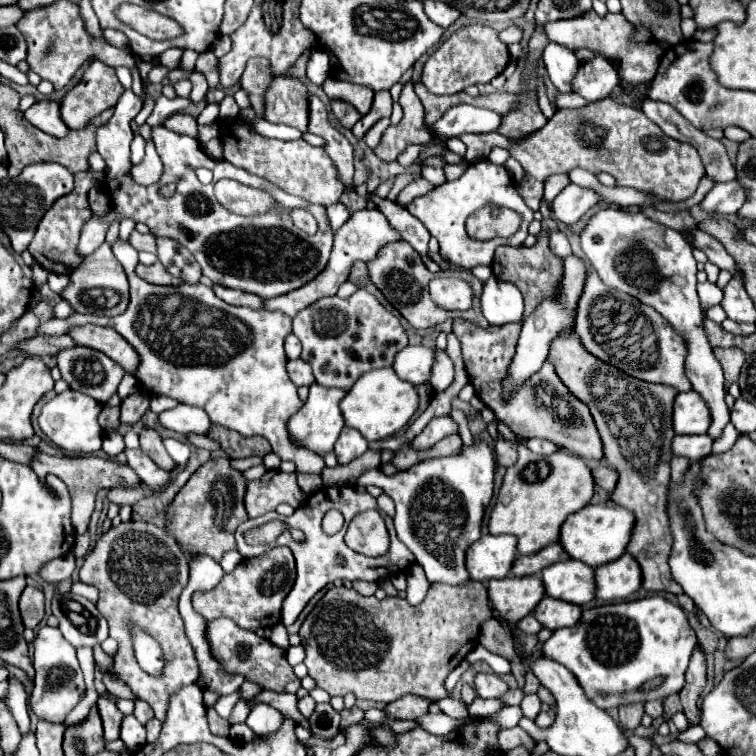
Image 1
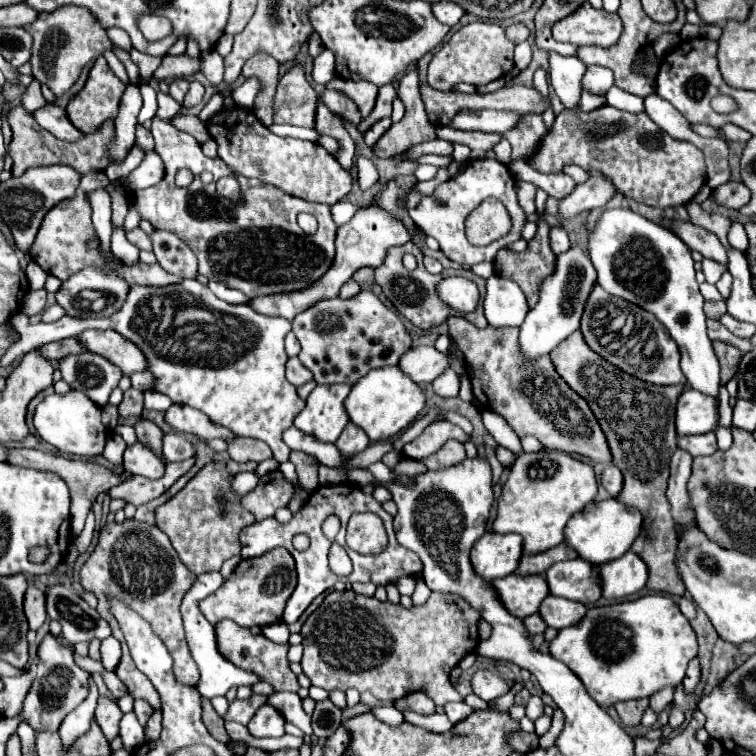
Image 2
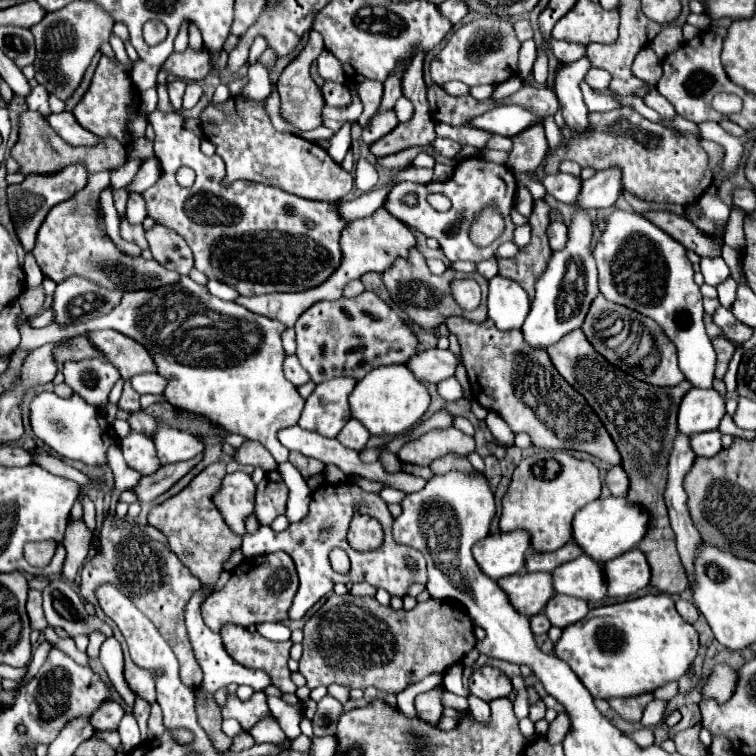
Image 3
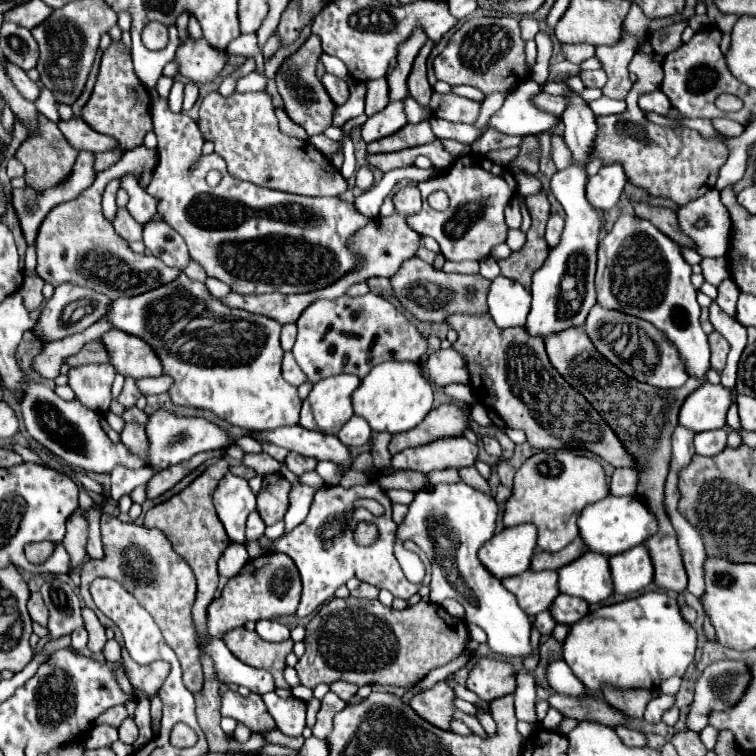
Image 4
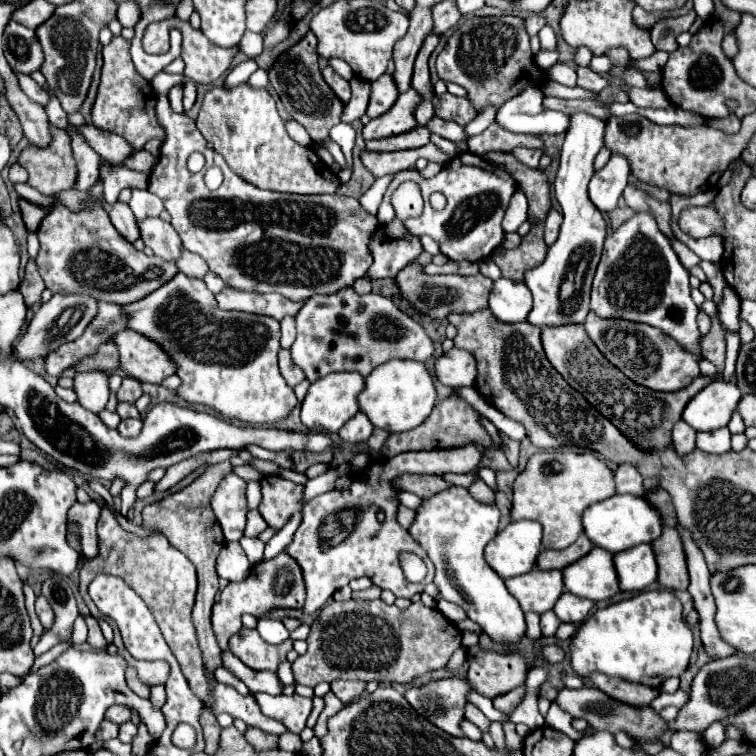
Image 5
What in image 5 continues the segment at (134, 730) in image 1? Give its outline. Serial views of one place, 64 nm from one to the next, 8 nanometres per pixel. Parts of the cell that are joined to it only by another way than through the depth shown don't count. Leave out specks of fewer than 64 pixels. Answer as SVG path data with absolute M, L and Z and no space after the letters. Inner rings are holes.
M124 722L122 726L120 726L120 734L118 734L118 738L122 740L122 742L126 742L126 744L130 744L132 742L132 738L136 736L136 724L134 722Z

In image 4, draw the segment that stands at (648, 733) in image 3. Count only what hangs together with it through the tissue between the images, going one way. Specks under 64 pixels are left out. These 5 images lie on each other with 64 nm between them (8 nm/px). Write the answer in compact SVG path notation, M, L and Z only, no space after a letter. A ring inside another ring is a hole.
M620 726L616 728L616 734L620 736L620 740L626 744L626 746L644 746L646 744L646 736L638 730L632 730L632 728L626 728L626 726Z

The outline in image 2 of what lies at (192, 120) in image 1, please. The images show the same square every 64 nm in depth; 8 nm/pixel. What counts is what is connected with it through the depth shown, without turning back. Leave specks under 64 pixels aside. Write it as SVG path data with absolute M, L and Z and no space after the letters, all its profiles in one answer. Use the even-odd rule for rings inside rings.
M176 115L171 119L172 124L179 130L187 132L196 140L203 144L210 139L207 128L200 122L199 118L194 115Z

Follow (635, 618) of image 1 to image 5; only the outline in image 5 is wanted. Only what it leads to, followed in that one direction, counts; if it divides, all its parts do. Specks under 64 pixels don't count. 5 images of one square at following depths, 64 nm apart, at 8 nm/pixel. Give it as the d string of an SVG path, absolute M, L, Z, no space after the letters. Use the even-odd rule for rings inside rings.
M648 590L640 592L634 598L616 602L608 608L596 610L576 632L572 646L570 646L570 658L572 668L588 678L592 672L604 672L608 676L624 676L626 680L636 680L640 684L648 684L652 688L662 686L662 678L680 676L692 656L692 632L686 622L682 622L682 602L674 596L672 590Z

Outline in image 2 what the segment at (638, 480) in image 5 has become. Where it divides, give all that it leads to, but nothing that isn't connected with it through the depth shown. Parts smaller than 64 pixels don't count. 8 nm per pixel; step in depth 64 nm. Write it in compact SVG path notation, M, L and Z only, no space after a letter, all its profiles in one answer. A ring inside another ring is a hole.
M610 464L604 472L602 472L602 478L600 478L600 482L602 482L602 486L608 490L608 494L610 496L618 496L620 494L620 490L622 490L622 484L624 484L624 478L622 478L622 472L614 466L614 464Z

